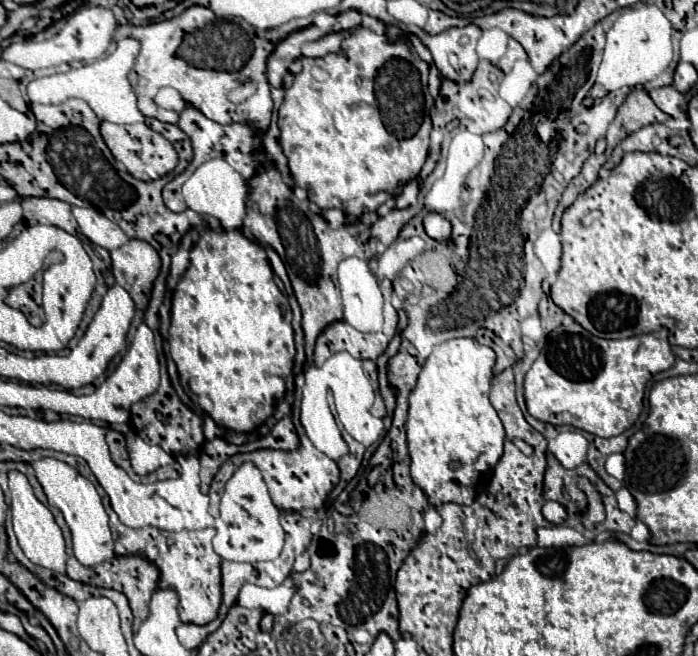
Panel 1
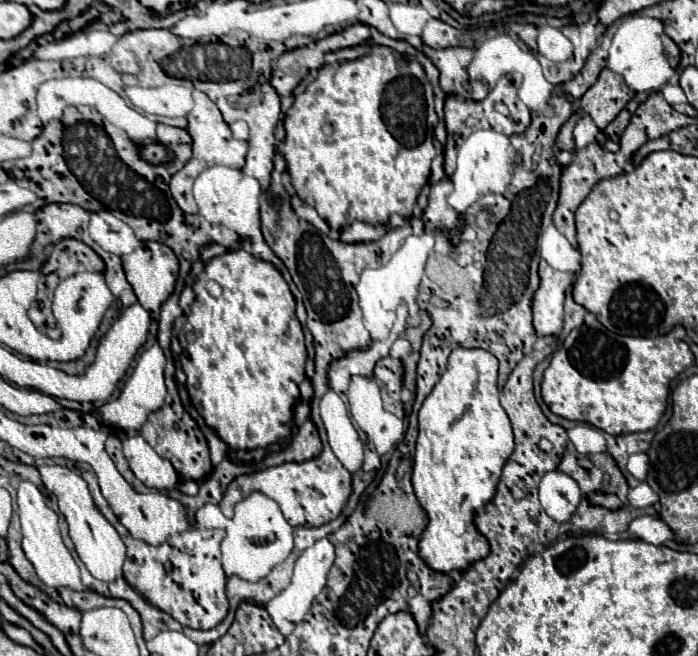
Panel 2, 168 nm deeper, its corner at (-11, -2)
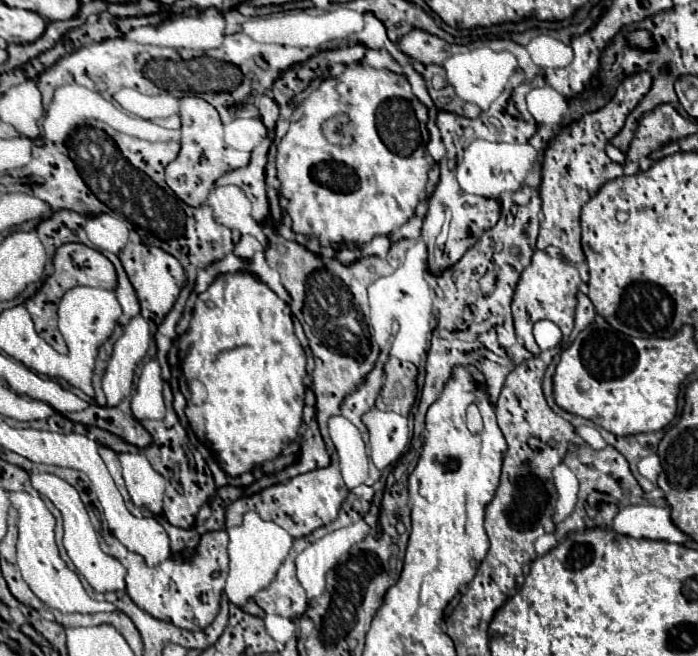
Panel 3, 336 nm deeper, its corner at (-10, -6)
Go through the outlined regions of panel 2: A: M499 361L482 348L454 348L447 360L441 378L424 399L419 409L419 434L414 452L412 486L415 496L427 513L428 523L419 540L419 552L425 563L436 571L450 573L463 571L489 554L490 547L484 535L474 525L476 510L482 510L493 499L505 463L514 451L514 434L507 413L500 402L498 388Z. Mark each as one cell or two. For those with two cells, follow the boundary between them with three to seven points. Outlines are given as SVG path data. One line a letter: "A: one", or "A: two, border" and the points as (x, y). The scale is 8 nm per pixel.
A: one

